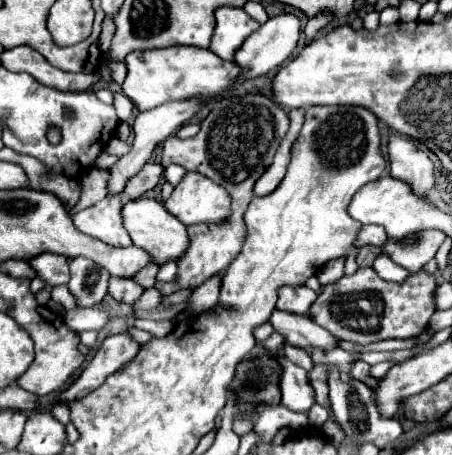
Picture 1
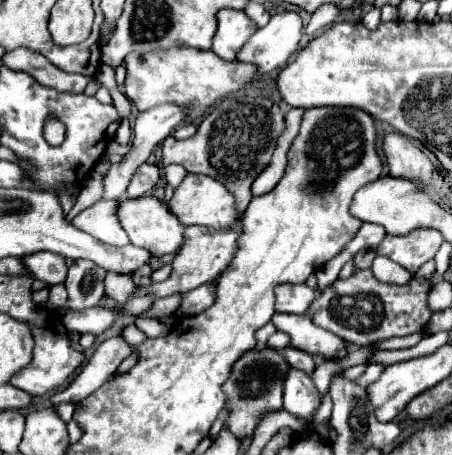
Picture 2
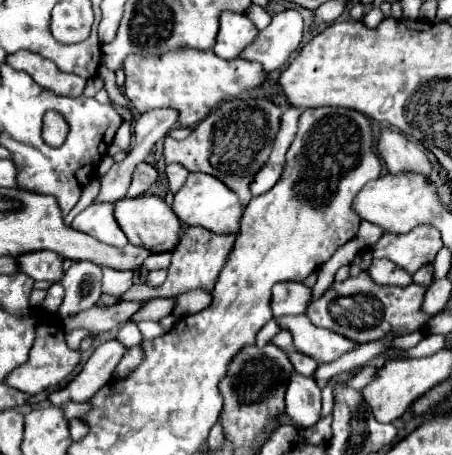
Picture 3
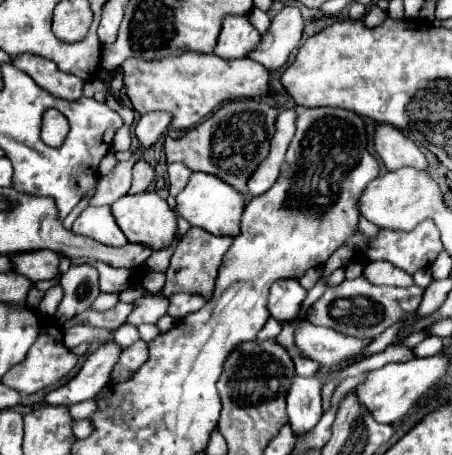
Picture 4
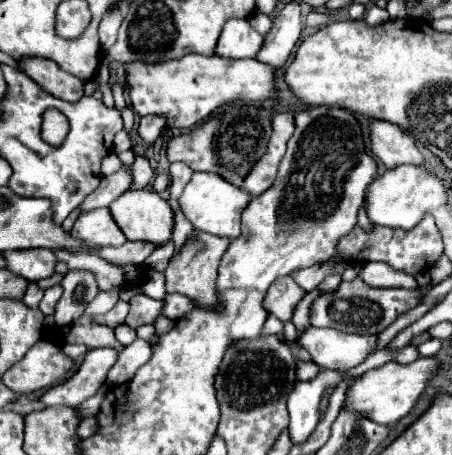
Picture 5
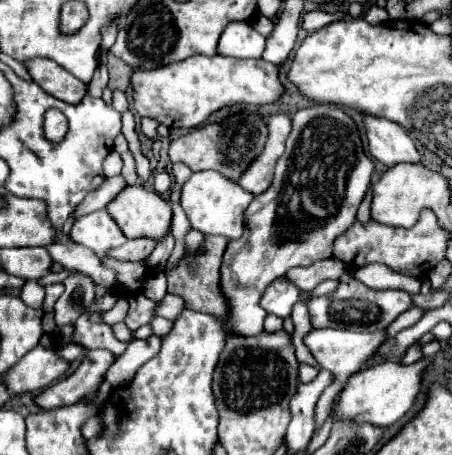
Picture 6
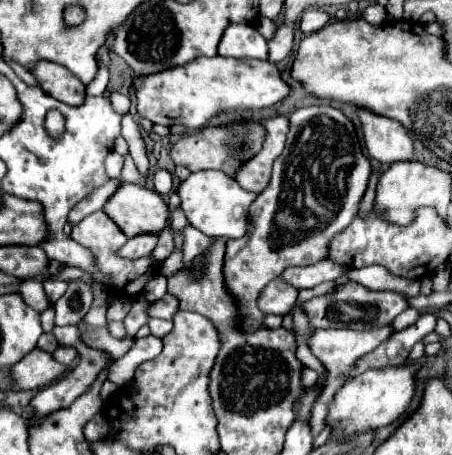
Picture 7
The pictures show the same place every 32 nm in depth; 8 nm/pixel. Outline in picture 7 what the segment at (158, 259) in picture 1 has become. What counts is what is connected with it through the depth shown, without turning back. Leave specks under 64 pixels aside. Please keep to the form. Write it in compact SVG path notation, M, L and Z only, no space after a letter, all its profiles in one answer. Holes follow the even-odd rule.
M120 182L120 188L108 198L108 202L102 208L112 220L114 224L128 236L138 236L142 232L154 232L158 234L168 220L168 204L160 198L158 192L148 190L144 186L138 184L130 184L130 182Z

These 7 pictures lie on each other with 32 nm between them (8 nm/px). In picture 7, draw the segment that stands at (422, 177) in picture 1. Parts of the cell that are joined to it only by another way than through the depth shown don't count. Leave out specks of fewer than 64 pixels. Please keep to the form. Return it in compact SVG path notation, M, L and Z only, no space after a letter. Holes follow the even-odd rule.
M356 108L356 116L362 124L366 148L372 158L384 164L414 158L412 140L400 122L368 112L366 108Z

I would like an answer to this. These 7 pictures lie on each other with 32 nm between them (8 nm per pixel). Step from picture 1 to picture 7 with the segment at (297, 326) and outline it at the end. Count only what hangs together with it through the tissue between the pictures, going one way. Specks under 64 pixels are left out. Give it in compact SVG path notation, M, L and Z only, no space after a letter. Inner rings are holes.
M386 324L384 328L372 328L368 332L360 330L350 330L350 328L342 328L342 330L334 330L334 328L326 328L326 330L316 330L310 338L308 338L308 346L312 350L312 354L328 368L329 376L323 393L314 403L312 415L310 419L312 437L315 438L323 430L325 426L326 414L328 413L328 404L330 404L334 394L340 389L346 381L346 372L352 370L356 358L372 352L380 342L386 342L390 338L390 334L394 332L392 324Z

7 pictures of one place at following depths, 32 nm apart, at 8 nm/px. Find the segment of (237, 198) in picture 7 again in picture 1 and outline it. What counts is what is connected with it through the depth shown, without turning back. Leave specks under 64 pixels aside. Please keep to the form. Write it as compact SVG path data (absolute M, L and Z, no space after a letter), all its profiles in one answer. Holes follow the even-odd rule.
M188 172L164 206L182 224L224 224L232 216L232 196L208 176Z

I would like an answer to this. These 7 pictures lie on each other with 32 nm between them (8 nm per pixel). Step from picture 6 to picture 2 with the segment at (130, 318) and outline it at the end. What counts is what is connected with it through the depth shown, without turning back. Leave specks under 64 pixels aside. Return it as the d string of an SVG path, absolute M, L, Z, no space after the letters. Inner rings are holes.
M174 294L174 296L168 296L168 298L156 298L154 304L144 312L144 314L138 314L136 318L156 318L156 320L162 320L166 318L168 314L172 314L176 310L176 306L180 304L183 294Z

